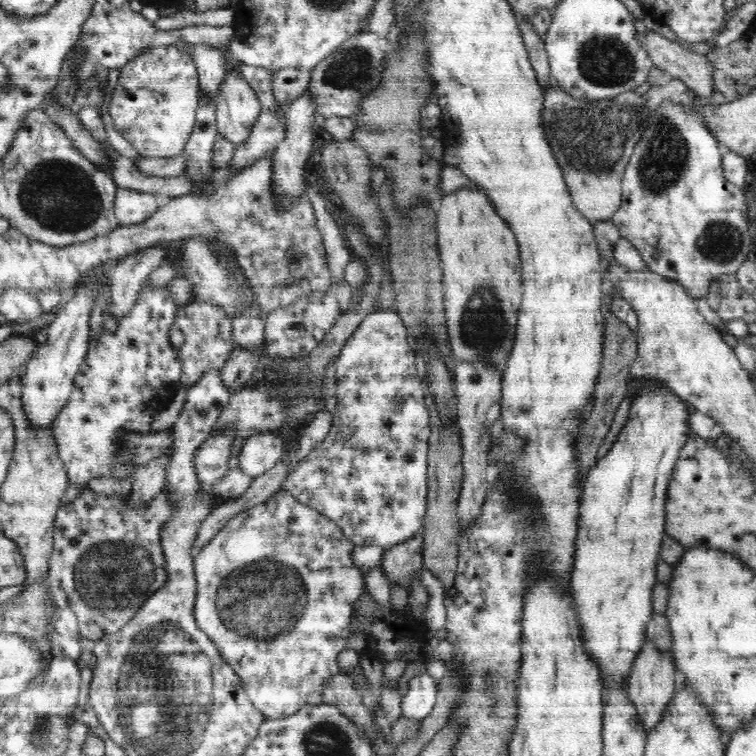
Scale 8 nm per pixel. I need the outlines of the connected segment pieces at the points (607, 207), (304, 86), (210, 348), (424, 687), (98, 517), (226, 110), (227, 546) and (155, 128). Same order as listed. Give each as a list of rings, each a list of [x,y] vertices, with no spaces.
[[[554,82],[543,91],[544,134],[552,152],[556,152],[573,204],[591,222],[608,221],[622,204],[624,170],[634,154],[634,146],[644,136],[647,114],[653,108],[635,91],[602,101],[571,97]]]
[[[291,67],[280,69],[273,74],[272,88],[275,99],[281,106],[289,103],[302,96],[308,90],[310,82],[310,71]]]
[[[195,299],[177,308],[175,321],[169,332],[169,341],[182,365],[179,382],[189,388],[210,369],[216,369],[220,375],[221,368],[235,348],[233,320],[219,306]]]
[[[429,673],[410,679],[408,685],[408,692],[400,704],[402,717],[420,721],[436,706],[439,687]]]
[[[165,487],[149,503],[130,509],[126,497],[106,496],[88,489],[58,509],[53,534],[54,547],[48,566],[49,591],[57,606],[68,606],[75,612],[80,636],[98,641],[106,634],[118,632],[136,616],[146,598],[166,584],[166,562],[160,532],[164,524],[172,520],[170,497],[171,494]]]
[[[228,66],[214,107],[219,134],[236,147],[248,140],[250,128],[262,112],[256,93],[233,66]]]
[[[278,490],[266,502],[254,505],[248,510],[240,510],[240,514],[234,514],[232,520],[226,522],[226,526],[204,546],[193,558],[193,569],[196,579],[196,598],[194,602],[194,619],[196,625],[202,628],[220,649],[222,658],[235,670],[240,677],[242,686],[252,705],[260,710],[266,719],[279,719],[296,714],[310,694],[320,692],[326,687],[326,680],[341,673],[338,666],[338,655],[348,645],[350,636],[350,622],[356,618],[356,602],[366,592],[364,571],[353,564],[352,554],[355,545],[342,533],[342,529],[328,517],[318,514],[310,506],[298,502],[292,495],[284,490]]]
[[[173,44],[150,48],[146,53],[134,57],[120,70],[120,77],[111,94],[107,110],[114,119],[115,128],[136,148],[140,157],[170,158],[183,154],[196,124],[196,108],[200,102],[197,73],[196,64],[188,52]]]

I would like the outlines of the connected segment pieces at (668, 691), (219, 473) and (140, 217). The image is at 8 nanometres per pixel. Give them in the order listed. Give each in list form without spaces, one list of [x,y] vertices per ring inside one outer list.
[[[646,640],[636,655],[631,672],[626,678],[630,701],[638,709],[638,721],[644,725],[646,734],[662,720],[668,703],[674,698],[676,690],[674,674],[676,674],[676,665],[671,654],[656,649],[656,645],[652,641]]]
[[[221,430],[220,434],[210,436],[199,447],[194,464],[196,477],[204,489],[210,490],[230,470],[228,463],[237,448],[235,439],[234,430]]]
[[[119,188],[114,200],[114,213],[122,226],[142,224],[150,219],[166,200],[154,194]]]

